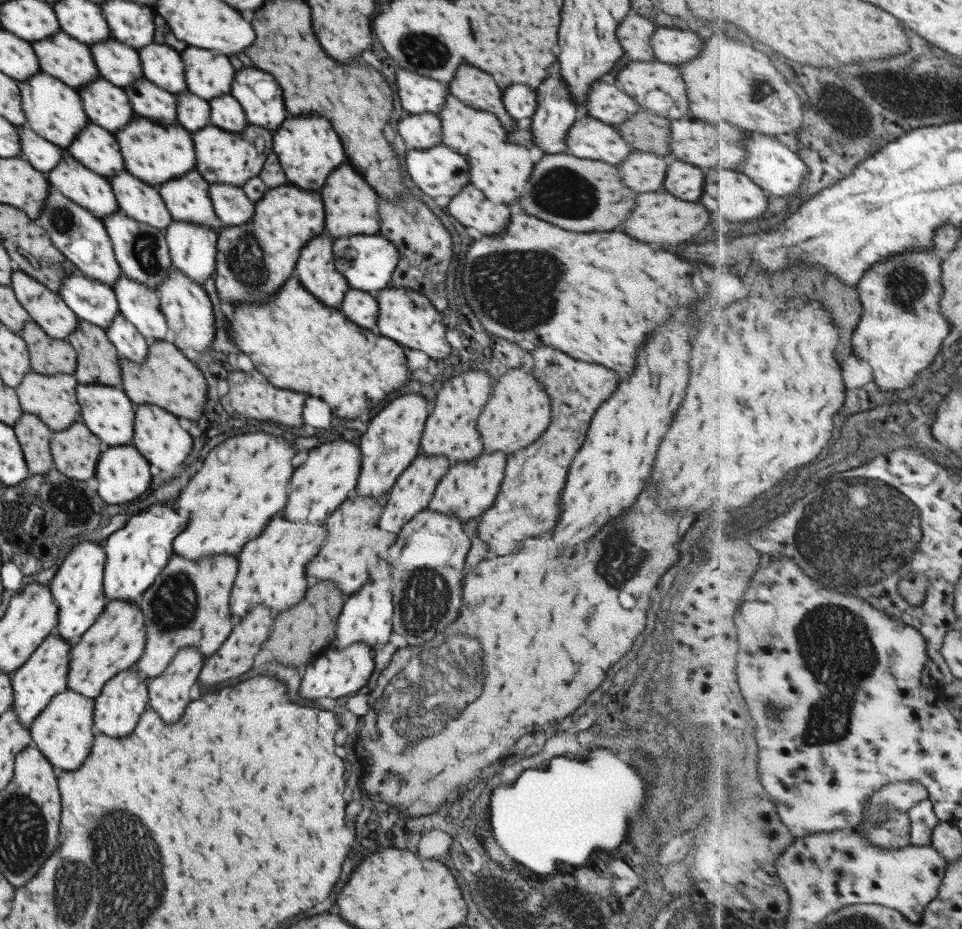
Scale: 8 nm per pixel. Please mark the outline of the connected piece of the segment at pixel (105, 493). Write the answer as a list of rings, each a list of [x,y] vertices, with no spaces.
[[[132,444],[104,447],[95,464],[94,478],[97,482],[97,494],[107,504],[121,504],[135,500],[149,488],[153,480],[149,473],[148,462]]]

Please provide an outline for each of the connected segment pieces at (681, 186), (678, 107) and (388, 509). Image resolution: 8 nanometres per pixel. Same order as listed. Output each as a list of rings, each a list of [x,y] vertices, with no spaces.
[[[671,162],[665,172],[663,188],[685,202],[693,202],[701,196],[701,186],[703,186],[703,174],[699,168],[689,166],[685,162]]]
[[[630,61],[623,66],[616,75],[617,82],[623,86],[625,94],[631,96],[643,110],[647,108],[645,98],[653,96],[655,90],[663,92],[665,100],[671,100],[667,112],[661,110],[659,114],[666,116],[667,120],[689,116],[687,112],[687,98],[685,98],[685,84],[679,76],[679,70],[669,64],[661,62]]]
[[[418,453],[413,458],[413,462],[399,474],[395,484],[390,488],[386,505],[381,511],[377,526],[395,536],[400,526],[411,521],[415,514],[428,506],[437,482],[441,480],[440,478],[445,474],[445,470],[449,469],[449,466],[451,464],[447,462],[445,456],[423,456],[423,454]]]

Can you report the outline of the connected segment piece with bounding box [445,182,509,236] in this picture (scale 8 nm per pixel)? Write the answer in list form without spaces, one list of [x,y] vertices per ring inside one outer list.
[[[470,182],[450,198],[445,210],[449,210],[459,224],[483,236],[501,234],[509,222],[509,208],[505,204],[493,204]]]

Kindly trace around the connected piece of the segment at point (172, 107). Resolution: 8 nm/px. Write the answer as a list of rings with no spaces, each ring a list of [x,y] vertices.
[[[143,77],[123,89],[135,115],[159,124],[178,124],[176,97],[170,92]]]

